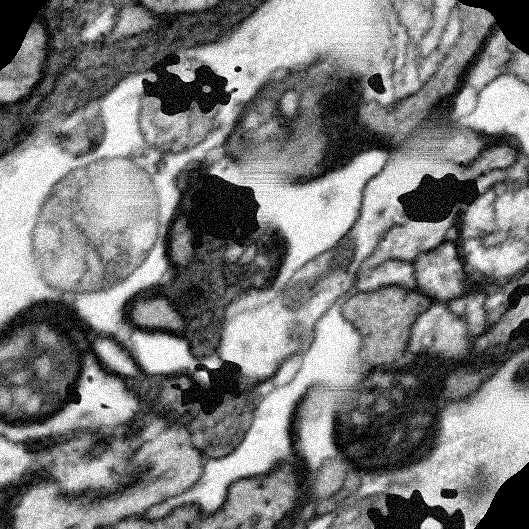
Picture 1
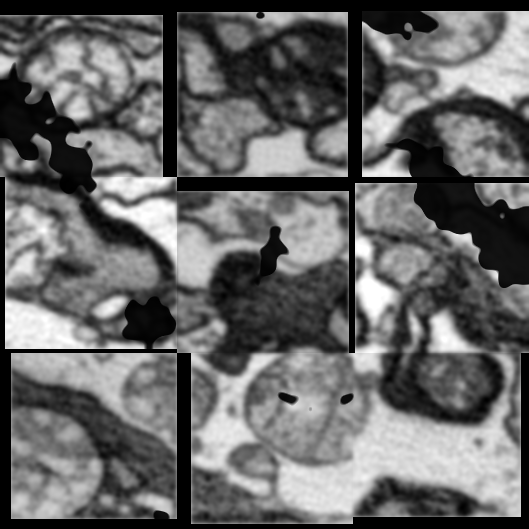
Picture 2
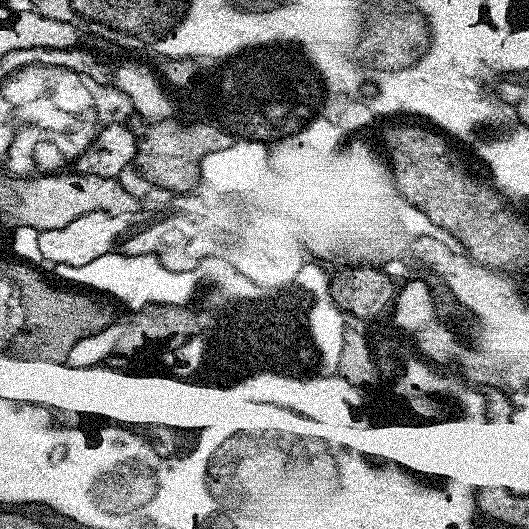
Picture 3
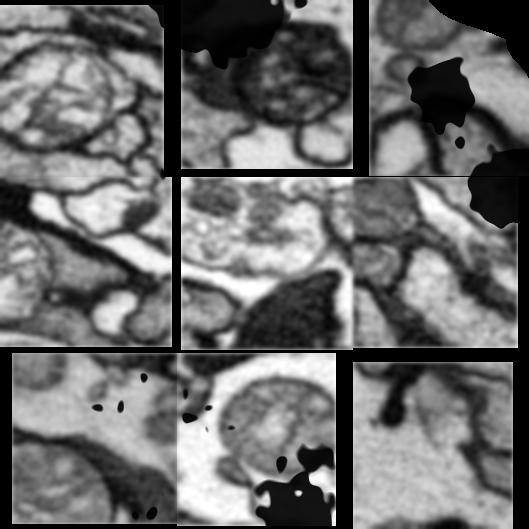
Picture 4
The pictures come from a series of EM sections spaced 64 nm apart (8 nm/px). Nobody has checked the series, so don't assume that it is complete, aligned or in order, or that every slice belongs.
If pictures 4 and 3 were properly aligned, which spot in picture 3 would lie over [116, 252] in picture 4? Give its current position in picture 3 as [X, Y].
[93, 283]

